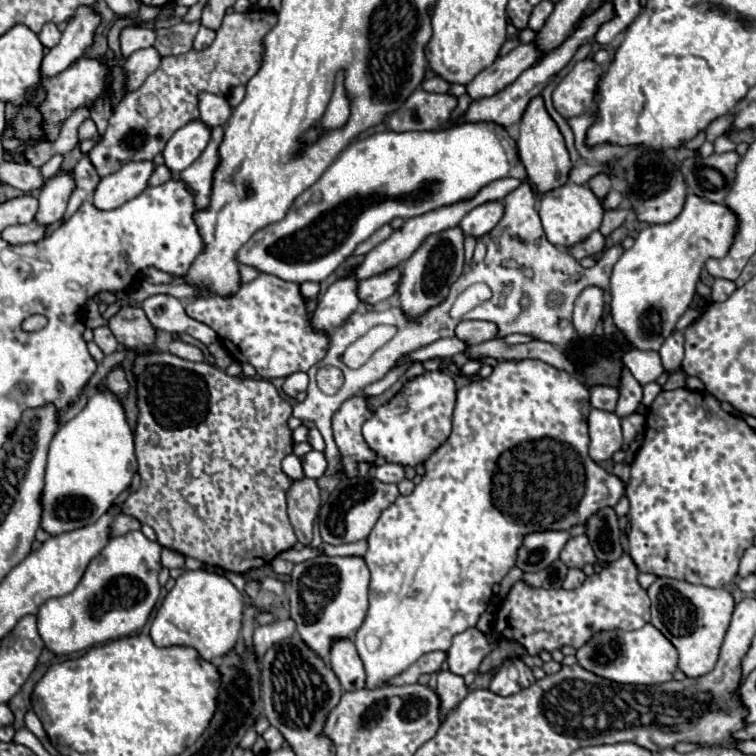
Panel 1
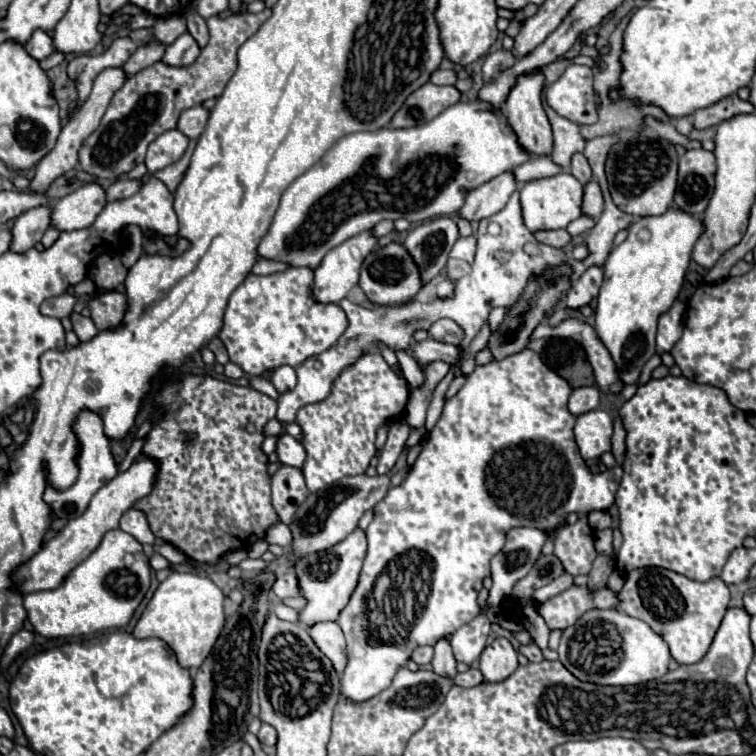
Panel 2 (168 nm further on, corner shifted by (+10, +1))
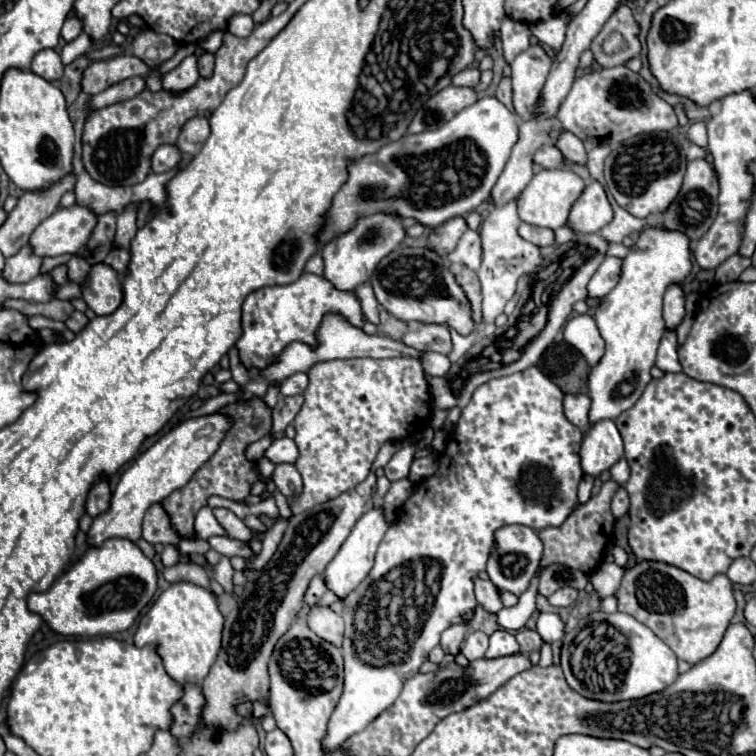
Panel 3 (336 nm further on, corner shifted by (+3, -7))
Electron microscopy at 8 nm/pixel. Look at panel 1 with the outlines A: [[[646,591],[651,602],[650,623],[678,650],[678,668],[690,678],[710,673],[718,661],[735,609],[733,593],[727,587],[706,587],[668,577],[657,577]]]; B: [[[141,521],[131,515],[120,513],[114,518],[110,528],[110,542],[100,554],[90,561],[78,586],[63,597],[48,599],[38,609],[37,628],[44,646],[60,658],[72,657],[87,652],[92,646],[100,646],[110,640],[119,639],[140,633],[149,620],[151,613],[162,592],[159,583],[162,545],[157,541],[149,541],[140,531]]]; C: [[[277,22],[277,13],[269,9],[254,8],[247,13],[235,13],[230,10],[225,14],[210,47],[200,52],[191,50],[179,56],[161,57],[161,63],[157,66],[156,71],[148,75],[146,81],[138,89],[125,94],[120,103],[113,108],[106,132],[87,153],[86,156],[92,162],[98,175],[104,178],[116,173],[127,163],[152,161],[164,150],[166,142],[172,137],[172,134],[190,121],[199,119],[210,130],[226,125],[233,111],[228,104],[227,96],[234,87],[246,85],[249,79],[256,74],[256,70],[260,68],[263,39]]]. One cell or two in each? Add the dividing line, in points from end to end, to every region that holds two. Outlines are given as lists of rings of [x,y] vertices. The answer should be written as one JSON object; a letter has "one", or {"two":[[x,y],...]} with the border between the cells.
{"A":"one","B":{"two":[[139,530],[134,529],[111,538]]},"C":{"two":[[226,97],[202,91],[198,95],[197,103],[199,118]]}}

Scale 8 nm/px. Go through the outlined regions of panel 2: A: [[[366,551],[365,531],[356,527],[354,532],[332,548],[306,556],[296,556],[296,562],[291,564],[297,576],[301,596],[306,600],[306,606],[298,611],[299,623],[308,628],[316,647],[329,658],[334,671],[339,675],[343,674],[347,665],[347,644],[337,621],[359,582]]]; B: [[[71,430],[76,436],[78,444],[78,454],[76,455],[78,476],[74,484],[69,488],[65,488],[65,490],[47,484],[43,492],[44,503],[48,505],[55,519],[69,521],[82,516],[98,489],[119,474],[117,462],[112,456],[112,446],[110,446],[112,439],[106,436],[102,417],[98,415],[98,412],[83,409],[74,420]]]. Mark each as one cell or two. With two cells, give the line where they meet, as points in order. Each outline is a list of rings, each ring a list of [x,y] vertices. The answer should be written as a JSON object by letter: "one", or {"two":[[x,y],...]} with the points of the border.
{"A":{"two":[[336,622],[332,620],[319,621],[308,628]]},"B":"one"}

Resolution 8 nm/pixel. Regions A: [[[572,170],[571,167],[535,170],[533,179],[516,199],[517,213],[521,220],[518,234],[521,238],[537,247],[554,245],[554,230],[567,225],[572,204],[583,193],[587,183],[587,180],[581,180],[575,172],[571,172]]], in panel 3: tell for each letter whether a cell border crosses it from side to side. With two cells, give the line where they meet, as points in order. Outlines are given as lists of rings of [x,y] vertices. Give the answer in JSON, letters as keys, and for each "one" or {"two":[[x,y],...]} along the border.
{"A":{"two":[[521,221],[550,227],[553,230]]}}

